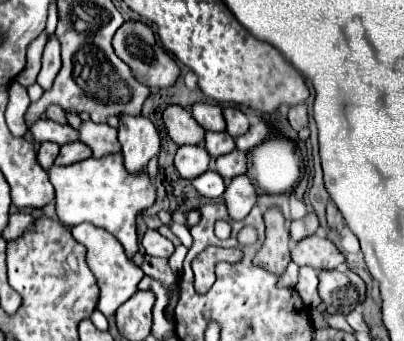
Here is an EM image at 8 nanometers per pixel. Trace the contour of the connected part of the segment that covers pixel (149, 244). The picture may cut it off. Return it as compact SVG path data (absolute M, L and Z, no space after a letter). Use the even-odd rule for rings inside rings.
M148 230L142 238L142 246L144 246L146 254L158 256L158 258L170 258L174 252L174 244L168 238L164 238L162 234L158 234L158 230Z

